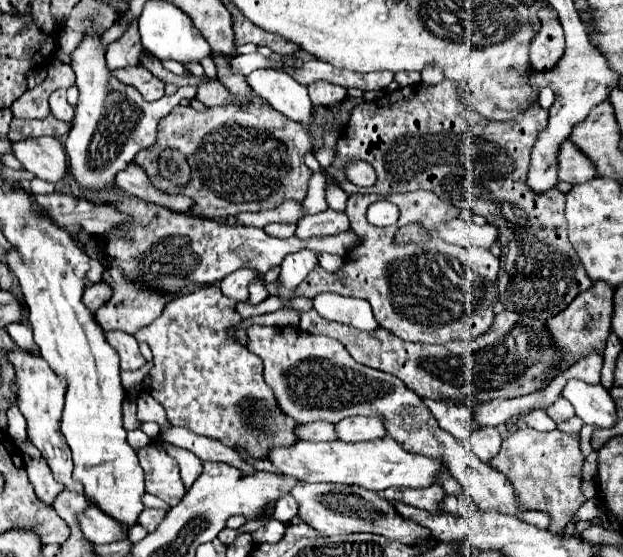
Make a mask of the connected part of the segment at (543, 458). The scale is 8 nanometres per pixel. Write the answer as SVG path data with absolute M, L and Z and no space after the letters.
M531 427L517 429L503 437L501 451L489 463L493 469L505 473L517 491L519 505L523 509L537 509L551 513L549 531L563 533L563 527L573 519L577 509L585 503L581 493L581 449L579 439L563 431L541 433Z

